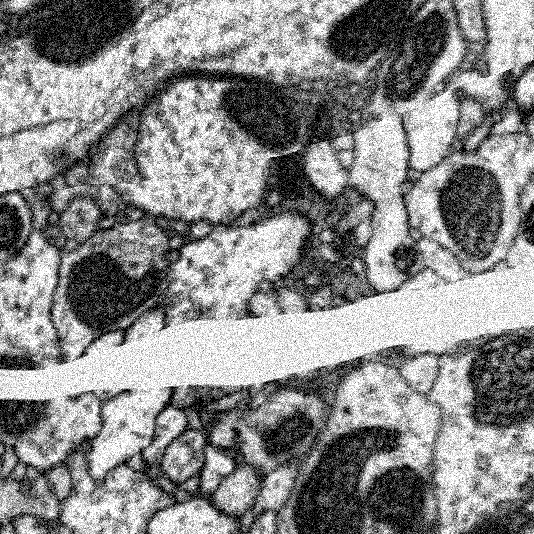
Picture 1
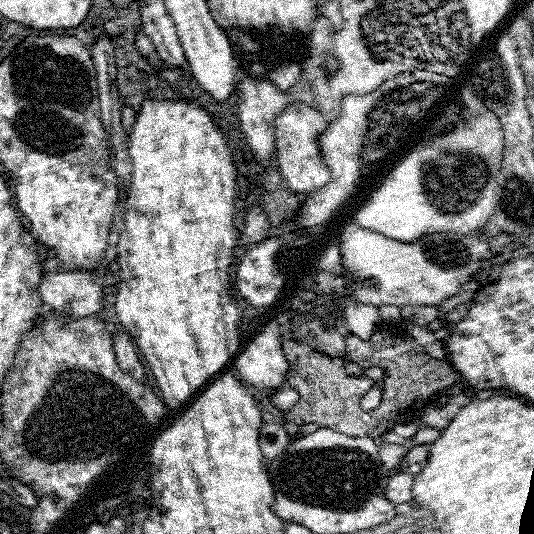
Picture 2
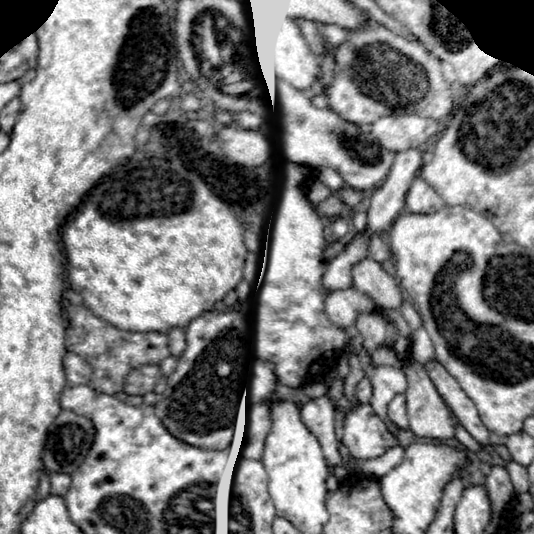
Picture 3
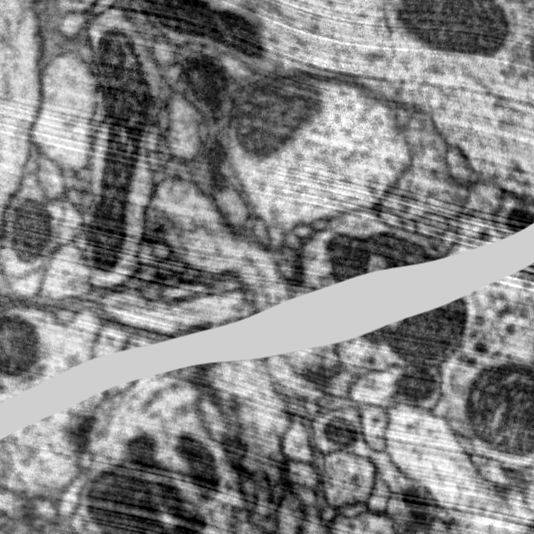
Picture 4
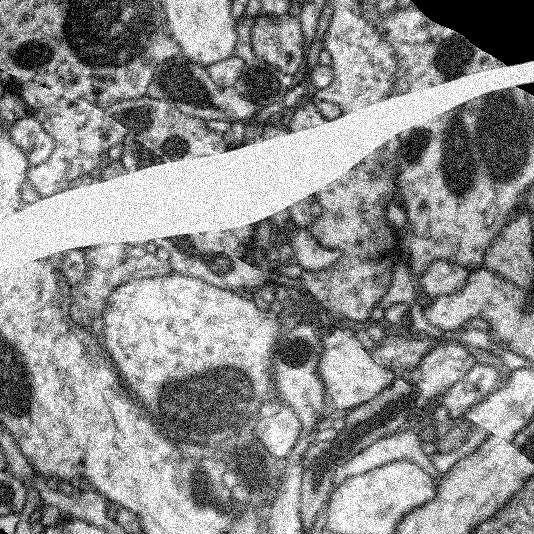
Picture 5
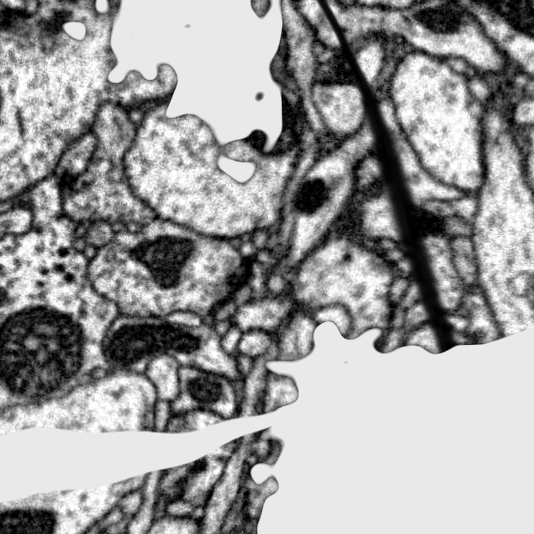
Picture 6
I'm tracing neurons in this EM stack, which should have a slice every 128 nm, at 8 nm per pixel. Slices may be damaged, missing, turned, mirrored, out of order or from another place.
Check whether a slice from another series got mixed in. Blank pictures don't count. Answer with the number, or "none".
2

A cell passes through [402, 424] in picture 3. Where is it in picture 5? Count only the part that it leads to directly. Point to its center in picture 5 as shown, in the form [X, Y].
[321, 75]

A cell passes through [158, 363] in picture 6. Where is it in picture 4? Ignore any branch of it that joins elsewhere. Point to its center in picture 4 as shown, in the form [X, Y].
[375, 422]

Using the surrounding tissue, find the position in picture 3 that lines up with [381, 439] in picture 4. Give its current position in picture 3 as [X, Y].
[318, 441]

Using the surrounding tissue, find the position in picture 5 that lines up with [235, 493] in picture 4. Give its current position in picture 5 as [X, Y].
[389, 86]

